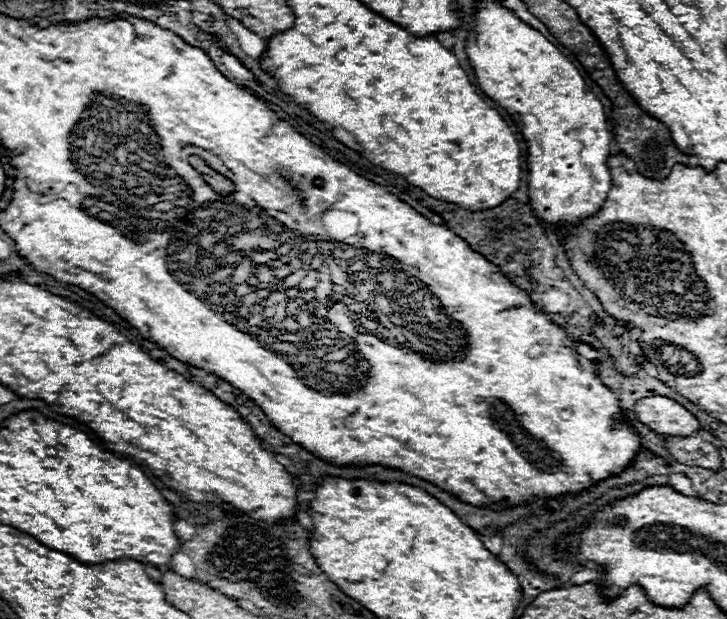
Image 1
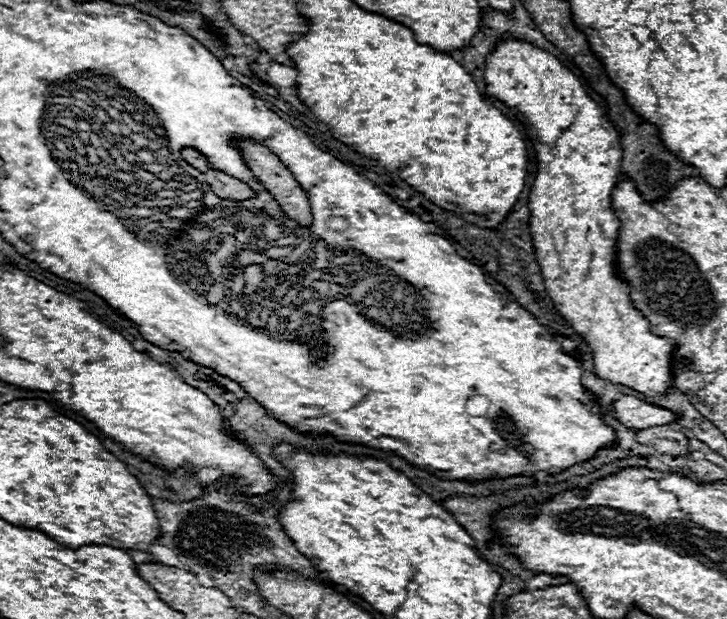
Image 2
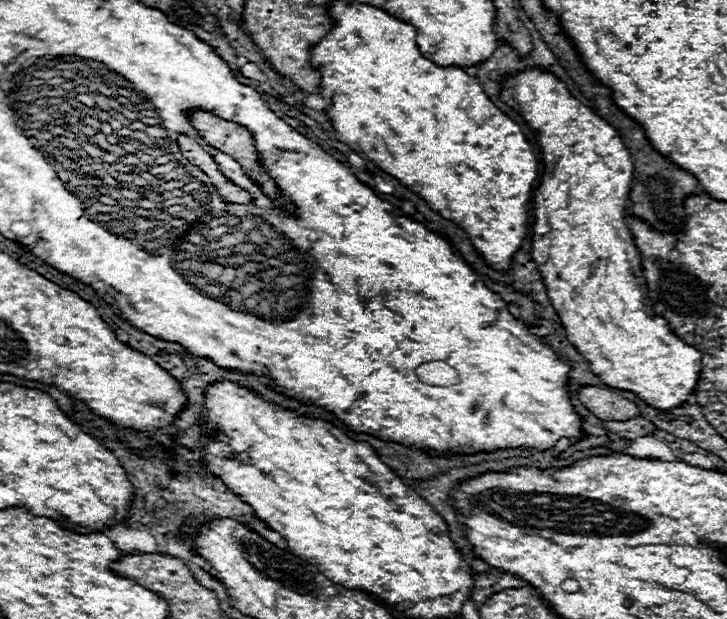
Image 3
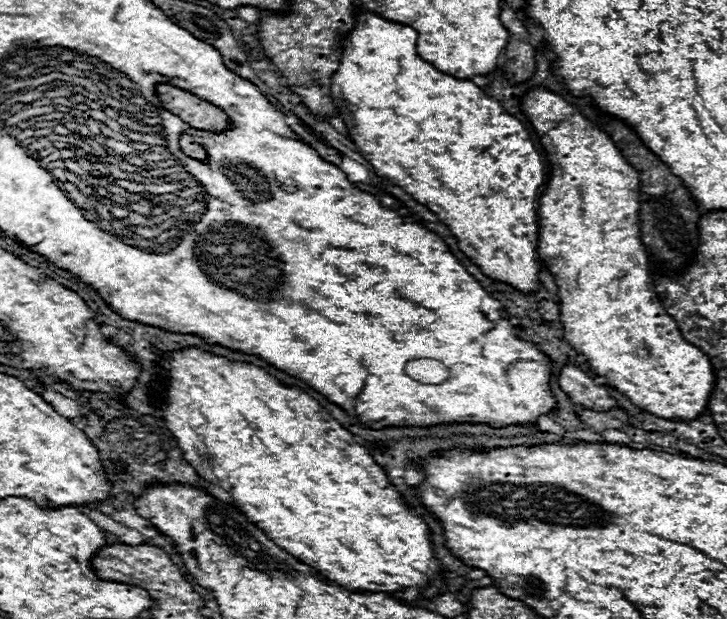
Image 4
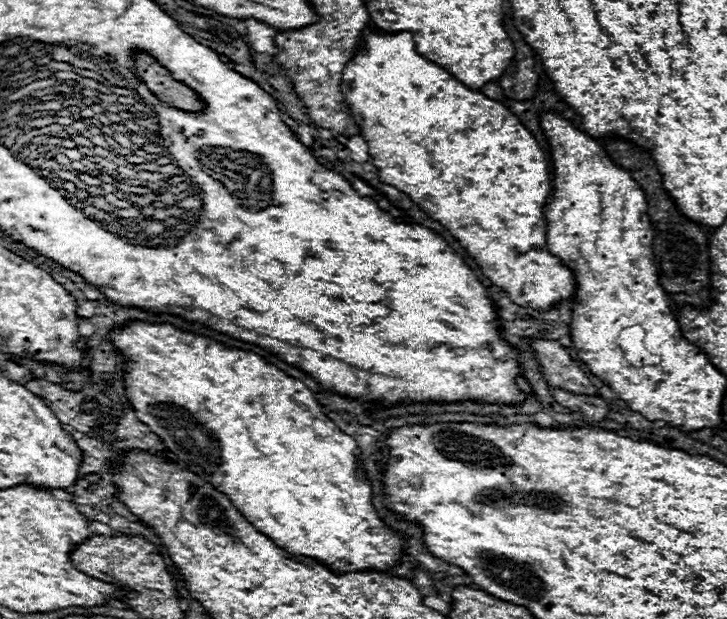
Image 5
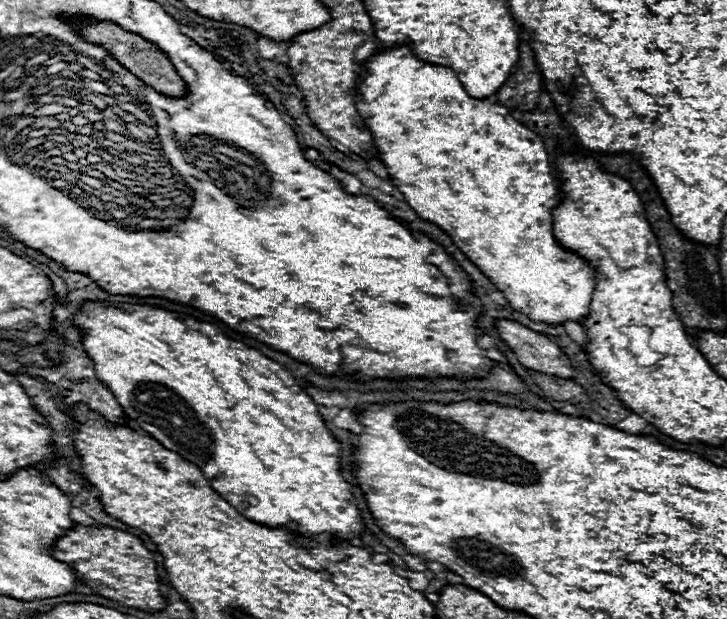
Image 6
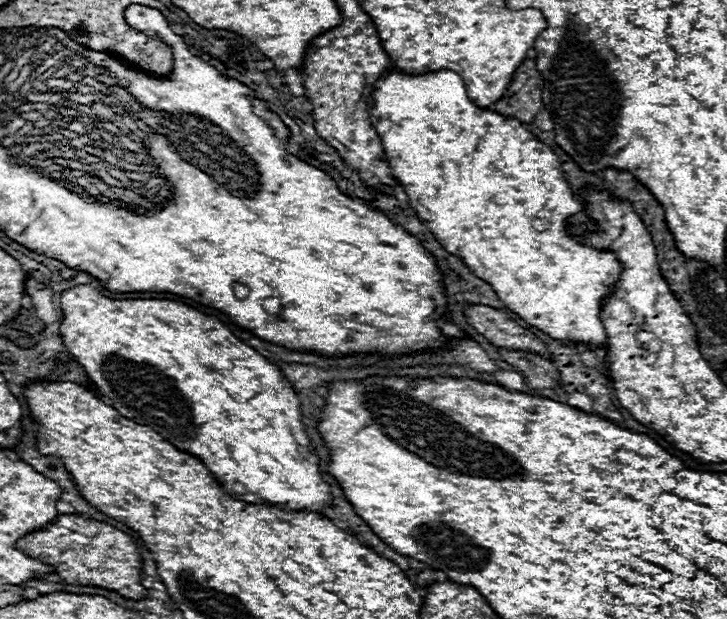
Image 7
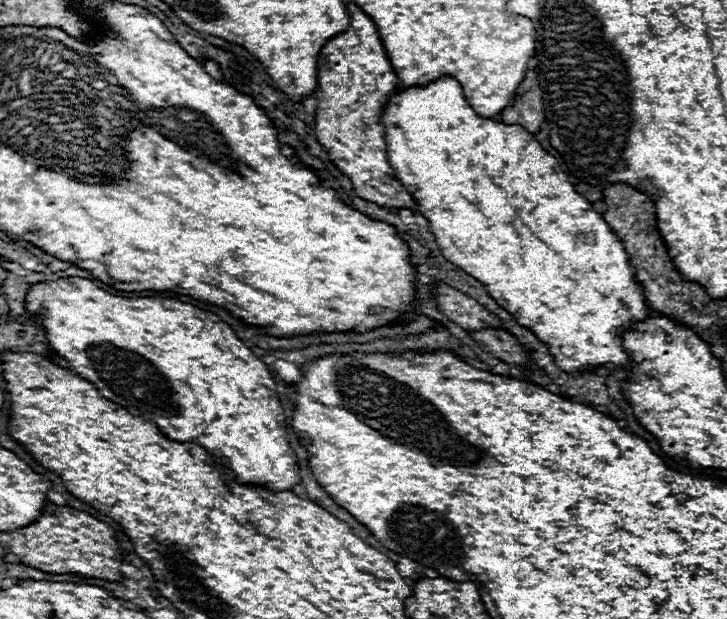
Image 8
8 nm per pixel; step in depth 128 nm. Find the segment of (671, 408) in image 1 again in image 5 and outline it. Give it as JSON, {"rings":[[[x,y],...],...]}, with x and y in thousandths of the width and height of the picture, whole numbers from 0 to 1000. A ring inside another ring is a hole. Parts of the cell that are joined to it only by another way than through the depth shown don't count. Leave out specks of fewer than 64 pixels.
{"rings":[[[735,549],[732,559],[737,565],[737,575],[743,578],[748,611],[757,624],[781,630],[787,637],[823,640],[823,630],[814,624],[798,591],[779,572],[776,559],[759,549]]]}

